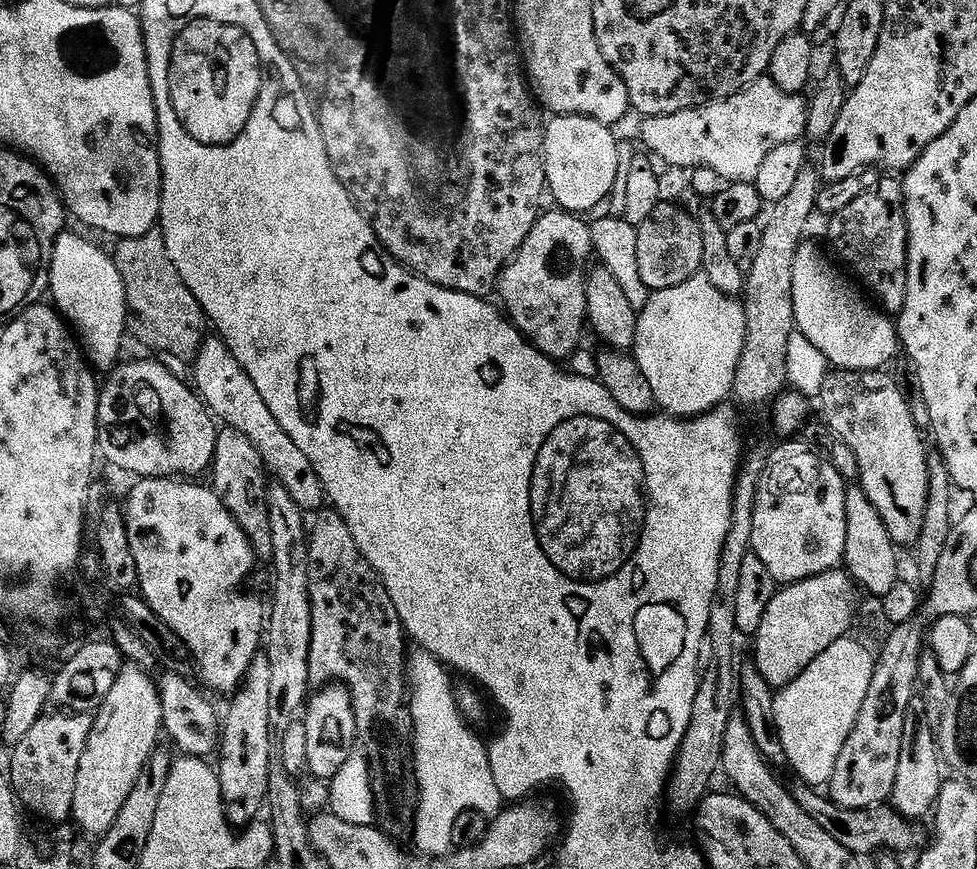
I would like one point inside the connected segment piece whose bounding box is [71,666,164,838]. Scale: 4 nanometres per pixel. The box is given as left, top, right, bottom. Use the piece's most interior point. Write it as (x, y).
(126, 729)

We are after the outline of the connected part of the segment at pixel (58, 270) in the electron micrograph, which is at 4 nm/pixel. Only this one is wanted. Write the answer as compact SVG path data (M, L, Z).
M71 230L61 232L52 255L50 300L78 337L93 369L100 374L111 373L121 363L120 347L128 332L126 286L115 259L109 253L107 256L94 241L75 236Z

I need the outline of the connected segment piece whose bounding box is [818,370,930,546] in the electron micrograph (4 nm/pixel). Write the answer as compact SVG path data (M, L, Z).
M829 371L826 382L822 386L818 403L824 407L823 423L828 425L837 440L846 442L850 450L854 450L854 458L858 458L860 475L858 486L874 502L874 510L882 514L882 522L897 546L916 546L923 532L926 521L928 502L928 470L927 458L930 448L924 445L924 436L914 424L910 414L909 397L900 389L900 384L887 371L878 372L842 372Z

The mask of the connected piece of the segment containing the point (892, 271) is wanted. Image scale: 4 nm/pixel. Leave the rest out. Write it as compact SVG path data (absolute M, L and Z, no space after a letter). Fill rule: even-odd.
M881 178L878 186L866 190L866 194L862 194L862 198L854 198L854 202L850 202L850 206L846 206L846 210L831 217L829 224L832 224L828 228L828 236L832 239L832 248L852 267L851 275L867 289L871 299L883 311L889 314L899 314L904 309L906 286L908 285L908 223L904 213L904 190L901 181Z

